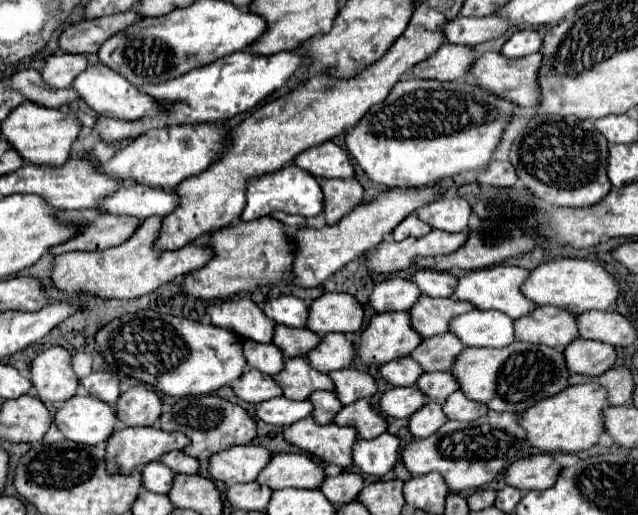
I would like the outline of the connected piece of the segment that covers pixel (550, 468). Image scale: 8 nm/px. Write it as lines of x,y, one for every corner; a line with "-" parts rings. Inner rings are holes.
533,454
515,460
503,474
507,486
517,486
517,490
545,490
553,486
561,466
553,462
551,454

